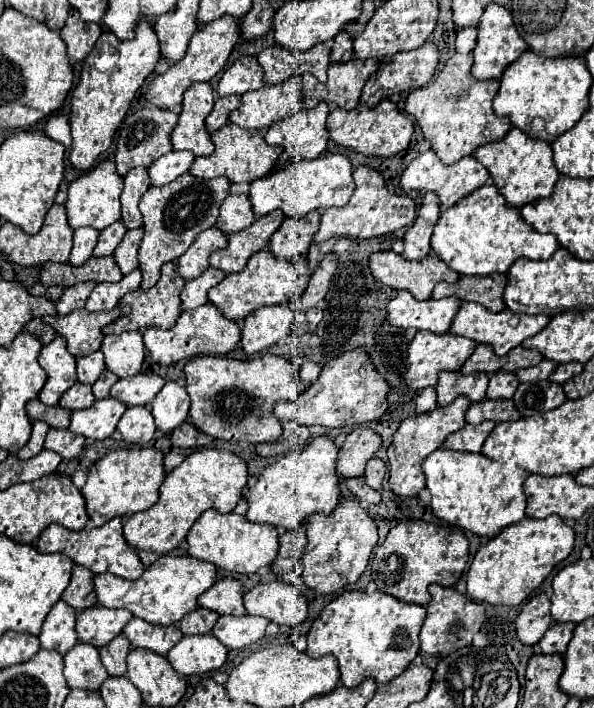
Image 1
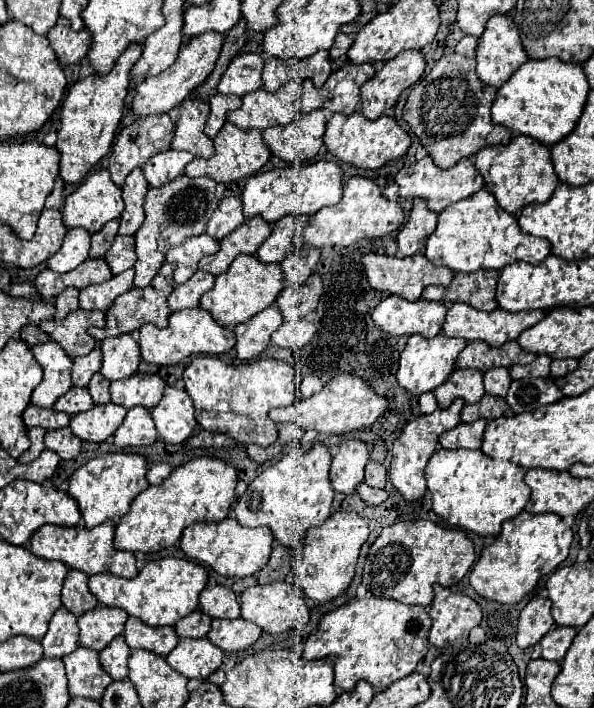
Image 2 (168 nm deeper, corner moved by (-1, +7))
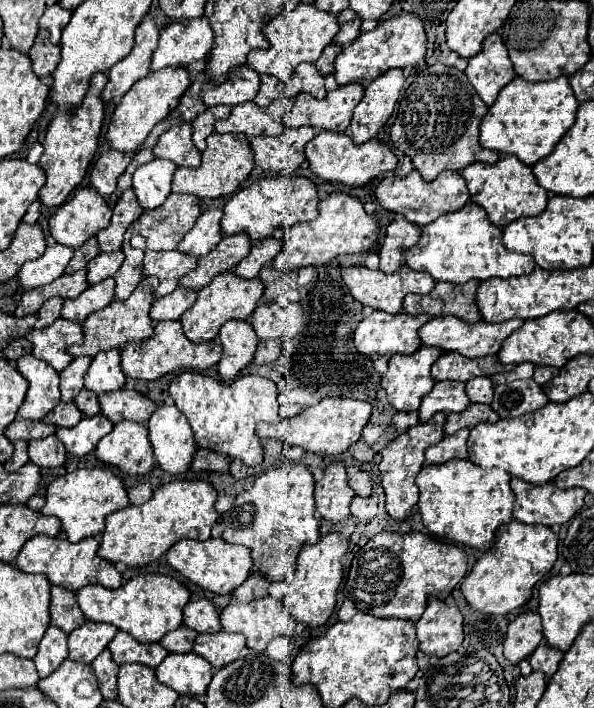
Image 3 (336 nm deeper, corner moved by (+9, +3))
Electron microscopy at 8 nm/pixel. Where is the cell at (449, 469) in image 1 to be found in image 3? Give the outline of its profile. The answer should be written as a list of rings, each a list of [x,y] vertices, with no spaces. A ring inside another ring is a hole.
[[[451,459],[441,465],[425,465],[415,479],[421,495],[419,509],[423,525],[439,539],[487,551],[493,545],[497,527],[513,521],[515,495],[509,481],[511,475],[505,469],[485,469],[469,459]]]

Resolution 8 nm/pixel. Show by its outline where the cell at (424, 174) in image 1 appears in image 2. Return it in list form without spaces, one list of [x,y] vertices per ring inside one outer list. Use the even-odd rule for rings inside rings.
[[[425,157],[409,167],[403,167],[397,175],[395,175],[395,183],[399,185],[399,197],[401,199],[415,199],[421,197],[427,201],[427,207],[435,213],[441,213],[447,205],[467,199],[471,195],[475,195],[481,187],[483,187],[483,177],[477,173],[477,169],[473,167],[471,159],[461,159],[459,163],[455,163],[449,169],[439,169],[431,157]]]

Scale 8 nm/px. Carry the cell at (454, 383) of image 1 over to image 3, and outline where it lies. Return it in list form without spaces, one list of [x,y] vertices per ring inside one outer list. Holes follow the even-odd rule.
[[[439,381],[421,401],[419,421],[429,421],[437,411],[443,413],[459,413],[469,405],[469,397],[465,393],[465,383],[461,381]]]

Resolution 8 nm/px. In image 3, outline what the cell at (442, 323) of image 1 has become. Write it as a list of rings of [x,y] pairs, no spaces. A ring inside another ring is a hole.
[[[373,311],[355,329],[353,341],[363,355],[395,355],[413,353],[421,347],[419,329],[429,321],[429,315],[409,313],[385,313]]]

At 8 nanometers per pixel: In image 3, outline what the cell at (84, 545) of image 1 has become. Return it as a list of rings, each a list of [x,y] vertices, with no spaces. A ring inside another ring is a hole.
[[[35,535],[23,545],[21,553],[15,559],[15,565],[25,573],[43,573],[47,575],[51,585],[59,585],[71,591],[77,591],[91,583],[105,585],[107,589],[121,587],[121,573],[115,569],[113,563],[101,559],[97,551],[99,551],[99,541],[95,537],[87,537],[87,539],[81,539],[79,543],[71,543],[65,537]]]

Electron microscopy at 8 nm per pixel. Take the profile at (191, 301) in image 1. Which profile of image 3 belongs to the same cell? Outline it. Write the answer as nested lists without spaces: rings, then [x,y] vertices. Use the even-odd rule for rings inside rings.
[[[177,287],[173,293],[155,299],[153,307],[151,307],[151,319],[153,321],[177,321],[193,303],[195,303],[197,293],[193,289],[185,289],[185,287]]]

